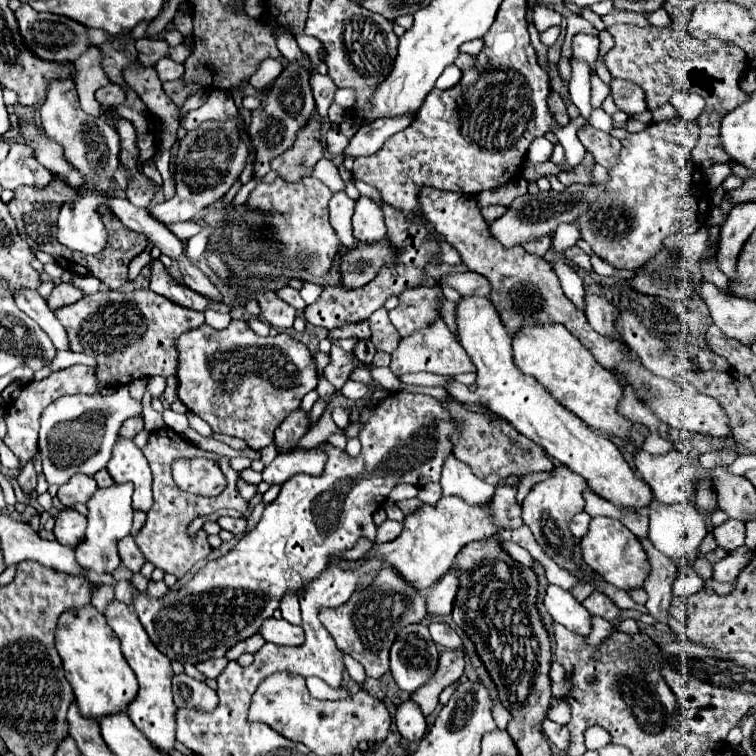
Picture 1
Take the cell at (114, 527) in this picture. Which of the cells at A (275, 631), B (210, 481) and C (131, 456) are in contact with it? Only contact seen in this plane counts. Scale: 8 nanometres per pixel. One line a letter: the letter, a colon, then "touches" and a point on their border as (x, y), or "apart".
A: apart
B: apart
C: touches (132, 492)

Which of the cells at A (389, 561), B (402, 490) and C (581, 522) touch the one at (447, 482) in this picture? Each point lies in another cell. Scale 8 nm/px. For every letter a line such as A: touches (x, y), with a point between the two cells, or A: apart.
A: touches (466, 503)
B: apart
C: apart

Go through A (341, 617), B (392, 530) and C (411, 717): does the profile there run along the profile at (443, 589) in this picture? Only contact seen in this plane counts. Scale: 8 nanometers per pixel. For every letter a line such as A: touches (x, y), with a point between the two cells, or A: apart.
A: touches (425, 604)
B: apart
C: apart

